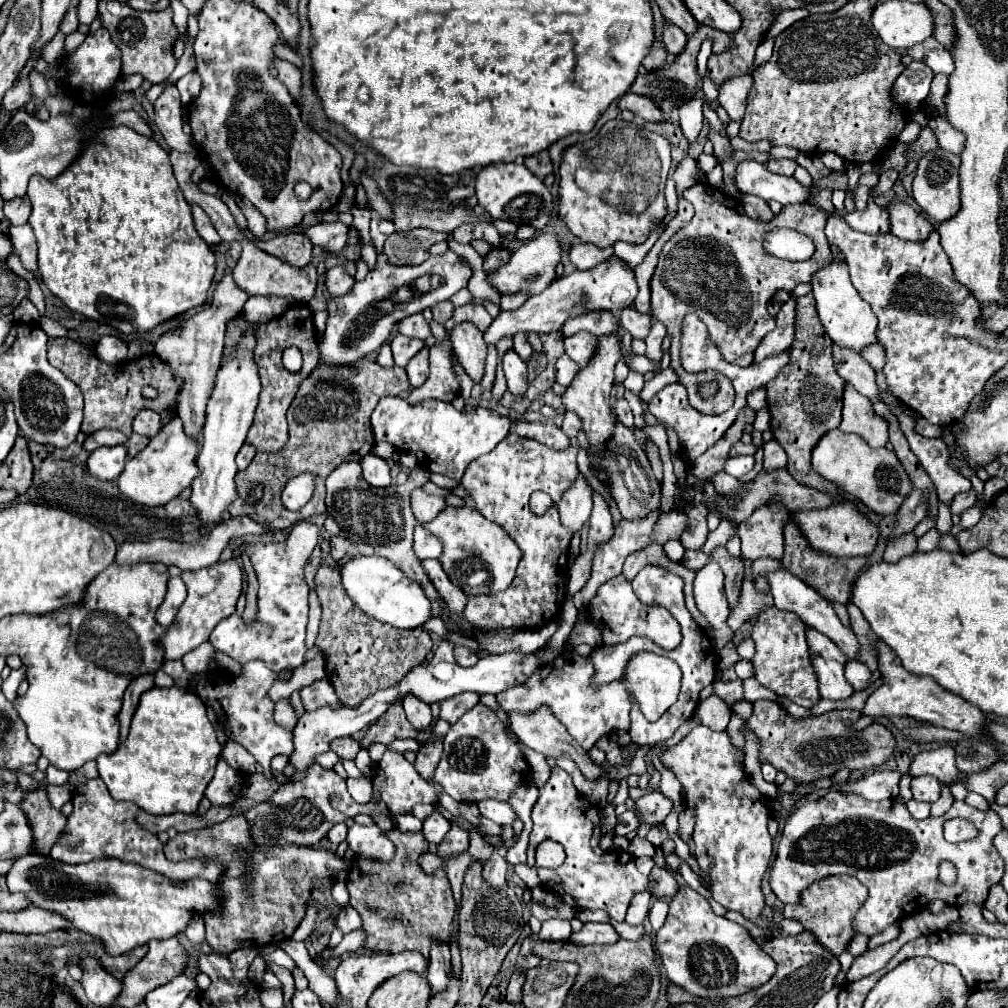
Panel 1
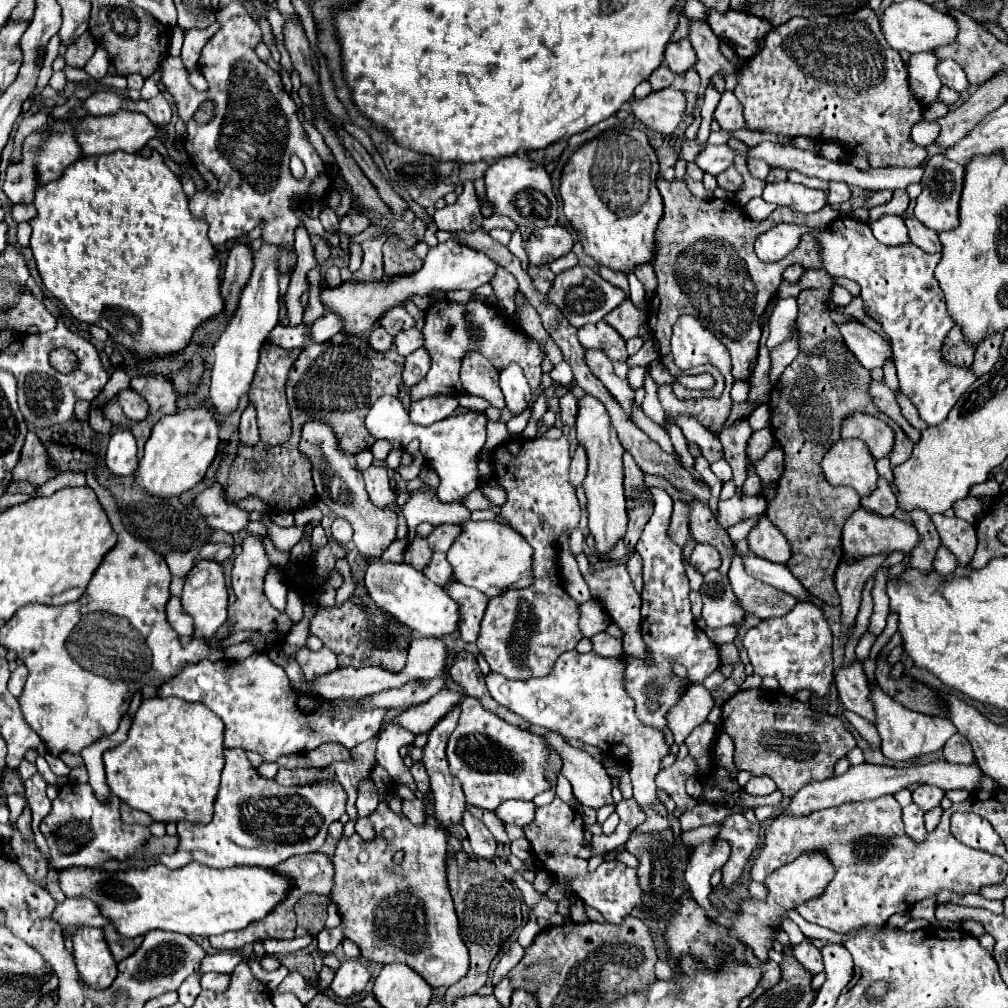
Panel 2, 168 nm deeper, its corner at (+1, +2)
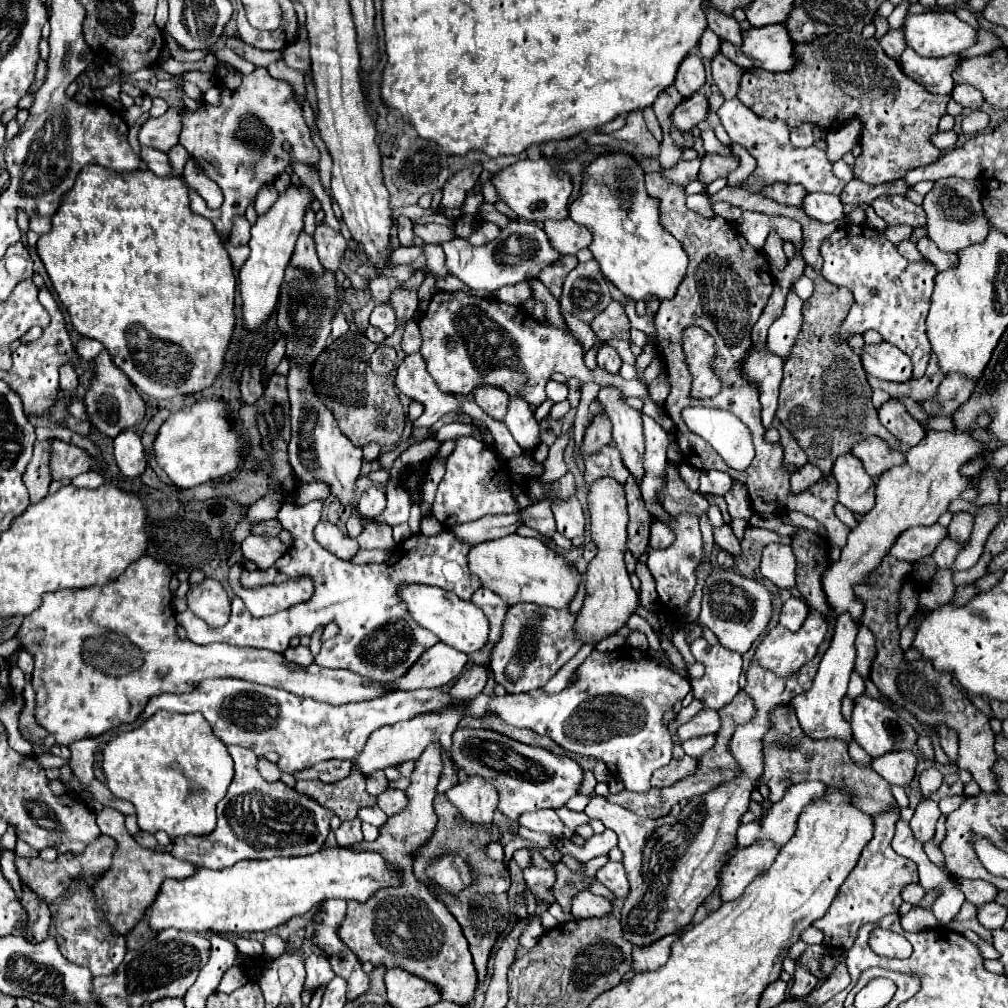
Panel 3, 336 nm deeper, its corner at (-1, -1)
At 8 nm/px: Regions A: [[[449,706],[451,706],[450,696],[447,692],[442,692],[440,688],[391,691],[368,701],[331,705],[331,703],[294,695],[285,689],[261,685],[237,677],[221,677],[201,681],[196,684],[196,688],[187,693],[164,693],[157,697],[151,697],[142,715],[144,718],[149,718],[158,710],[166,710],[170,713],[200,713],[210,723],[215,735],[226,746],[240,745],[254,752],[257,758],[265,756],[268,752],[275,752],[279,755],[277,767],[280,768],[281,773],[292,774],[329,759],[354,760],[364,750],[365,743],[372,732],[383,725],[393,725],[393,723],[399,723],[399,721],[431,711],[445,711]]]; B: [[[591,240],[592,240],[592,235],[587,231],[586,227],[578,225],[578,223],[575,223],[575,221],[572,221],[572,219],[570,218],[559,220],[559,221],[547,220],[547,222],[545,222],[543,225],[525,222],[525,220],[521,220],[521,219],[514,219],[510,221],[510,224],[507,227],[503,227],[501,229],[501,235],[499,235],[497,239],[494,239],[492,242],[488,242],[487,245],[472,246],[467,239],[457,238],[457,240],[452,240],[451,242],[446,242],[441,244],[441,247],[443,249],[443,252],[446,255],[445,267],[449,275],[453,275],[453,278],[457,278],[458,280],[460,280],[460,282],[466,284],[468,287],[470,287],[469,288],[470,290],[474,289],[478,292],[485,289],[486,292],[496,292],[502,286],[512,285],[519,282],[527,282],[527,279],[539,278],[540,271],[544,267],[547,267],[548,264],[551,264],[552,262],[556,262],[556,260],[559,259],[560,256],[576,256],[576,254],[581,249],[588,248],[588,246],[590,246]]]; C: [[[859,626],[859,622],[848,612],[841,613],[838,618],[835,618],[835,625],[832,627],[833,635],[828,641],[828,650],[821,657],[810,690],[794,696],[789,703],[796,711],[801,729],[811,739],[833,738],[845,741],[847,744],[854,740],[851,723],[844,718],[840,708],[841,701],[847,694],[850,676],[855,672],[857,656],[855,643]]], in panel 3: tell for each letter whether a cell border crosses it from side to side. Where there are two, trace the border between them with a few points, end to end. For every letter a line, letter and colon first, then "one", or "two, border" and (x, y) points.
A: one
B: two, border (542, 225), (542, 230), (549, 244), (561, 255)
C: one

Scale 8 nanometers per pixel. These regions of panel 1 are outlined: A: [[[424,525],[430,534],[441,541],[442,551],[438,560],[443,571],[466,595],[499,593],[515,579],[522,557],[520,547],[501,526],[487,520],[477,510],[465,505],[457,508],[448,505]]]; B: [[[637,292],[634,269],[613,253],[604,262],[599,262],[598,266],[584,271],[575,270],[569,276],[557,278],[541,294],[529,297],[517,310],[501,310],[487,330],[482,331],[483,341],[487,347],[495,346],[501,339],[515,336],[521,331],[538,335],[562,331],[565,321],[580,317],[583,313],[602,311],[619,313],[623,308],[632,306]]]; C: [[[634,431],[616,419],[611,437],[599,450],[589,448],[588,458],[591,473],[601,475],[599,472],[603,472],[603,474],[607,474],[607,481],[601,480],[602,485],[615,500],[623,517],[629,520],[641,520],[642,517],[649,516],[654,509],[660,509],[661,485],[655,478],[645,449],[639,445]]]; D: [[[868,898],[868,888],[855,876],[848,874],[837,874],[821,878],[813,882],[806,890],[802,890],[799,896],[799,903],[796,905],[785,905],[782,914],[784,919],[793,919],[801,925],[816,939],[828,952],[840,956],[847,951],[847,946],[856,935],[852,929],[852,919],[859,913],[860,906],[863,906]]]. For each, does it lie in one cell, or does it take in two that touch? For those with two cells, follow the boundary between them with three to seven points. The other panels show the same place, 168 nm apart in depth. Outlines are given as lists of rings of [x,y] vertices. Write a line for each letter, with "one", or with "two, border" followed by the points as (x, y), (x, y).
A: one
B: one
C: one
D: one

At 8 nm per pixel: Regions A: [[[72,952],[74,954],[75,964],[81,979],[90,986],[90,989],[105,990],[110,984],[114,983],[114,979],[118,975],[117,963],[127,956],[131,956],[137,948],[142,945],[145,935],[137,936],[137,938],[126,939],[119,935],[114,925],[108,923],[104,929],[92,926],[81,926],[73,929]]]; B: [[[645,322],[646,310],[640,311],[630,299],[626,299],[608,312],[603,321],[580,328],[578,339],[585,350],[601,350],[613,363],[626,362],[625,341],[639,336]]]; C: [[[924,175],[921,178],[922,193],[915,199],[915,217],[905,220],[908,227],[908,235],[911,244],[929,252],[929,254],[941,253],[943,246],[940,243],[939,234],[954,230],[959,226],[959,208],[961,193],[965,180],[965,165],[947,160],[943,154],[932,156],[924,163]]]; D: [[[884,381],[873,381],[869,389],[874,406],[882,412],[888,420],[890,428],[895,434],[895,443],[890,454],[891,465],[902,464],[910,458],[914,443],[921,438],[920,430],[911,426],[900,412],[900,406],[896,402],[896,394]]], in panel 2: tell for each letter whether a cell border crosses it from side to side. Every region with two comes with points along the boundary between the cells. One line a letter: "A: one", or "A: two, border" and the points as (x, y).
A: two, border (103, 929), (105, 942), (111, 956), (117, 962)
B: two, border (603, 321), (614, 330), (625, 340)
C: two, border (914, 217), (926, 226), (938, 235)
D: two, border (888, 420), (890, 418), (913, 443)

